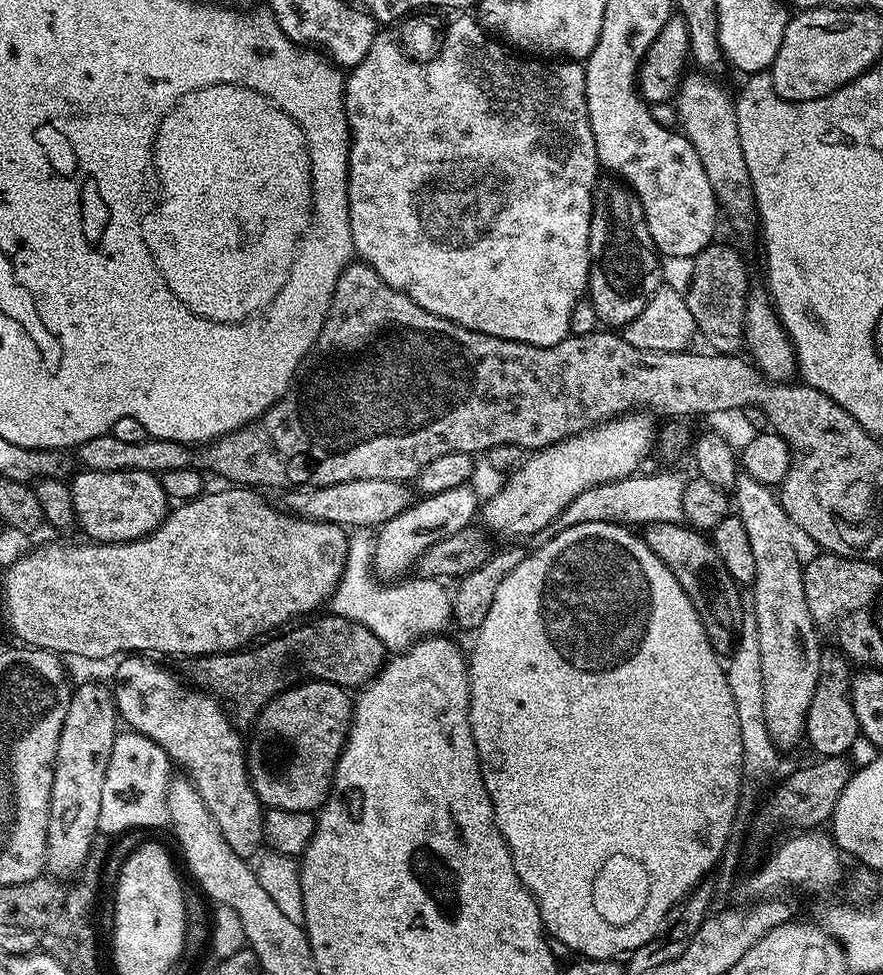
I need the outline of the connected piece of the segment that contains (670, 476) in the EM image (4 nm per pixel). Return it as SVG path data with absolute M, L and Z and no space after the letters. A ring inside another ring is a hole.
M652 472L649 476L637 474L627 476L624 480L611 480L598 486L590 486L590 490L582 490L550 526L542 526L534 535L527 537L526 547L529 552L538 550L550 542L562 530L570 530L570 526L582 526L582 522L610 522L625 526L647 526L658 522L680 524L684 520L682 510L682 494L684 493L685 477L676 472Z

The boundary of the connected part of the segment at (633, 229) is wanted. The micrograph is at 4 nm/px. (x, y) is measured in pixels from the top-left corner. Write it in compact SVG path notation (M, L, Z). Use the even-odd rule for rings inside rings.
M619 178L597 179L592 189L592 217L588 239L587 295L598 314L600 324L612 330L623 329L638 318L646 302L661 287L661 257L652 247L644 211L632 189Z

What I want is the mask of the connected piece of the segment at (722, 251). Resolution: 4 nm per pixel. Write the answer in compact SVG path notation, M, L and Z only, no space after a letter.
M713 242L694 257L692 285L686 288L690 314L694 314L697 333L709 349L717 354L736 354L745 347L744 313L748 311L748 268L736 248Z

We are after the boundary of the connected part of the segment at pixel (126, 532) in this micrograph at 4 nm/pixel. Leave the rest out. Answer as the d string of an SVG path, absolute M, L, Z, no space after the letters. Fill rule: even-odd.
M80 470L70 480L73 514L89 541L121 544L149 536L167 518L170 501L154 472L89 472Z

